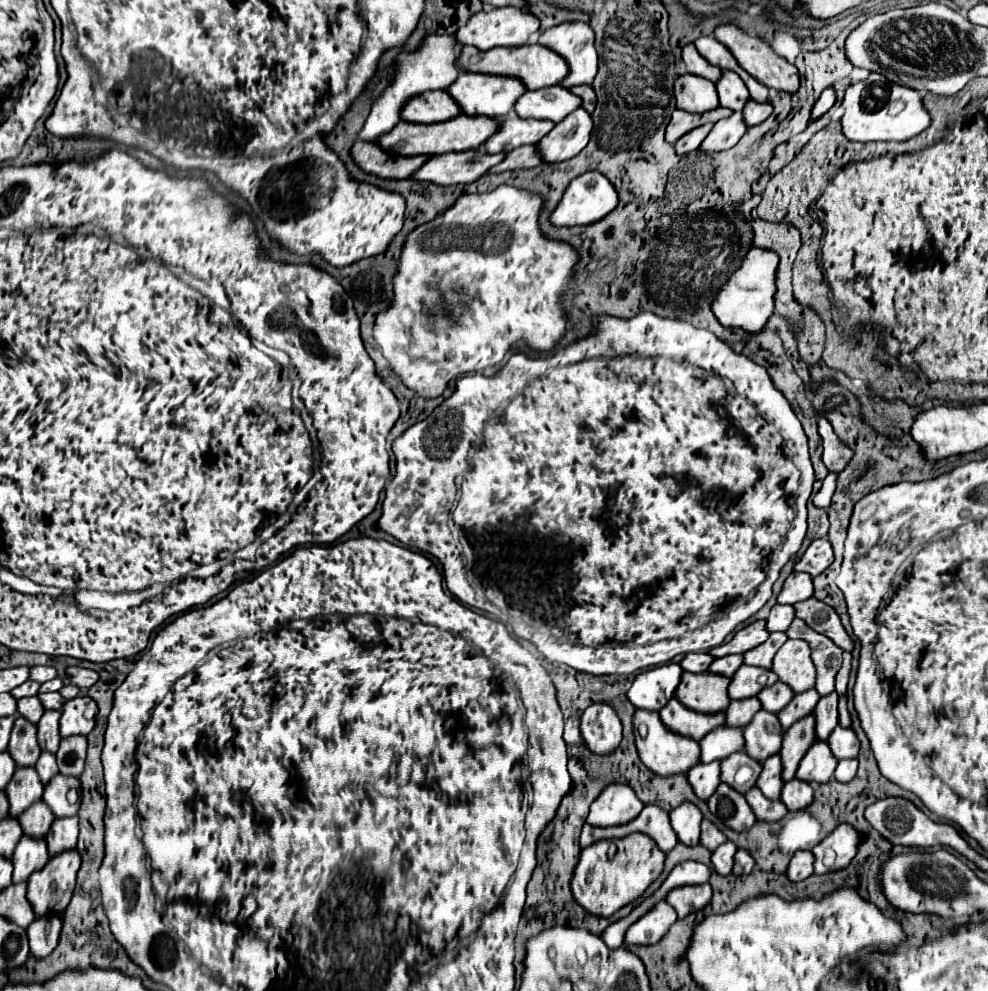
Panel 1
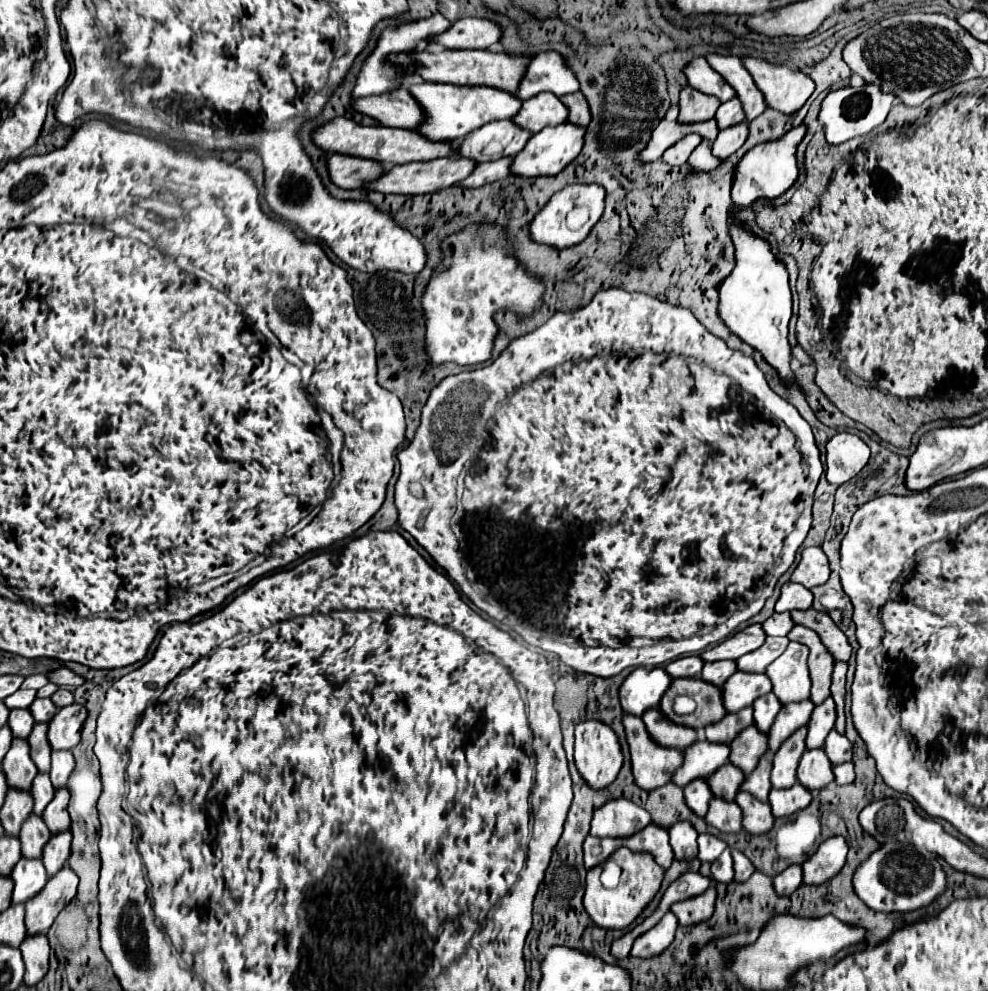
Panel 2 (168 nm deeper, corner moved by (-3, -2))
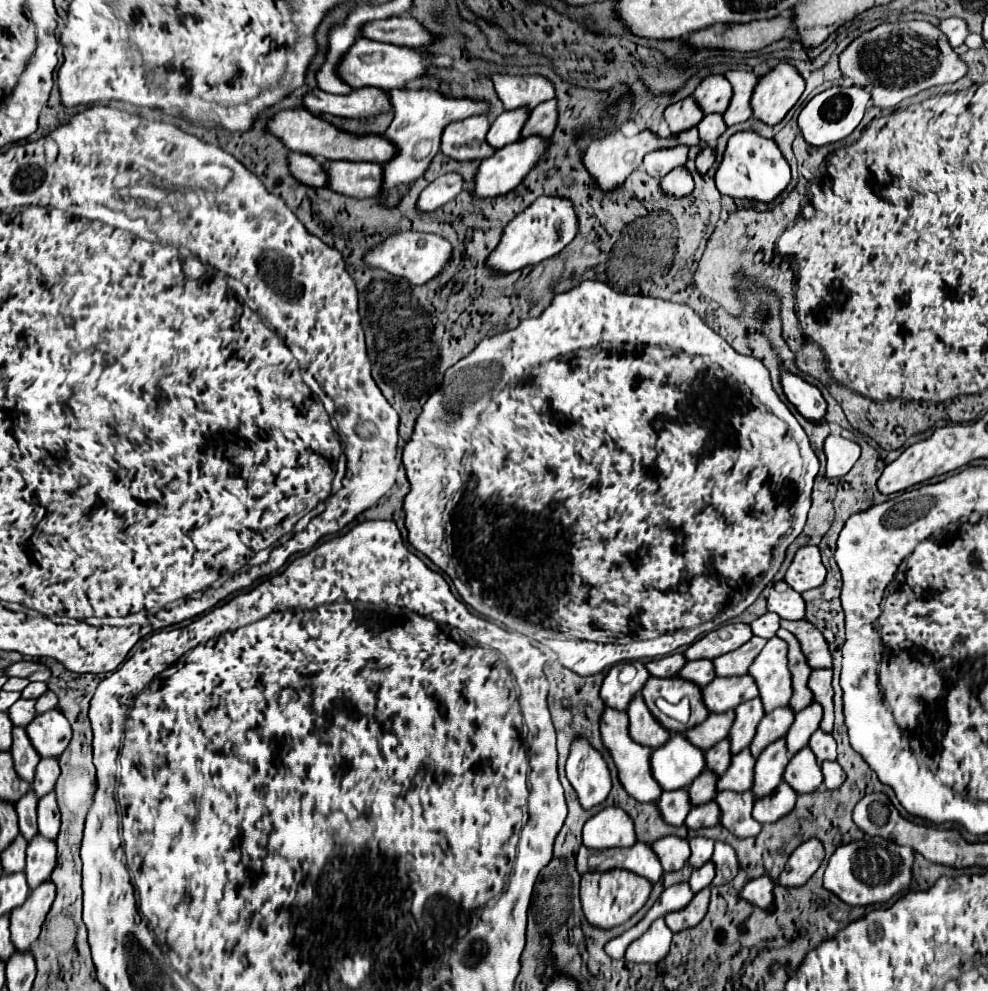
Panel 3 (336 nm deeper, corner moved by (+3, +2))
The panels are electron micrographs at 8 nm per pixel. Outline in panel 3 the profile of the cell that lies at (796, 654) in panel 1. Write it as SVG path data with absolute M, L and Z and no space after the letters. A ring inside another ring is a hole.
M779 637L767 641L747 671L759 689L765 713L783 707L791 699L791 673L787 669L787 643Z

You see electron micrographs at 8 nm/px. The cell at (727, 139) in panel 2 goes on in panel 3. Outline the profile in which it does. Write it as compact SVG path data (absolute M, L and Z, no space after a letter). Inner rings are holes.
M705 147L705 149L697 155L697 173L699 173L699 175L705 175L705 173L711 169L713 161L715 161L713 149L711 149L711 147Z

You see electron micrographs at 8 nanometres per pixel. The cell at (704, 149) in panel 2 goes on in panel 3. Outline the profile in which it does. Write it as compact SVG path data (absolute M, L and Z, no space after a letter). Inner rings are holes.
M685 167L673 169L661 179L661 191L673 197L685 197L693 191L693 179Z

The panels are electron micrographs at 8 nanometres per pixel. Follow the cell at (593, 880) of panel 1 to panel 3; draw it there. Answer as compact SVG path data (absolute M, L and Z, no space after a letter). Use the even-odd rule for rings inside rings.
M621 869L601 873L601 875L587 873L581 877L581 907L583 907L585 919L591 925L601 929L611 929L631 919L645 905L649 893L651 893L651 883L647 879Z

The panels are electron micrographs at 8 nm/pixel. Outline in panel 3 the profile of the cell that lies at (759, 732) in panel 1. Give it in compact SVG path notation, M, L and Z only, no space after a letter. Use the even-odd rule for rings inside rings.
M723 739L719 745L713 745L711 749L705 751L705 769L711 769L715 775L723 775L725 769L731 763L731 751L729 751L729 741Z

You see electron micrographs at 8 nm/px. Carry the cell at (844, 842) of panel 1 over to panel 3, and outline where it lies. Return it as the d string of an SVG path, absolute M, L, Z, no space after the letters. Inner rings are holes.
M809 839L803 841L787 859L785 869L777 877L777 883L783 887L801 887L825 859L825 849L821 841Z

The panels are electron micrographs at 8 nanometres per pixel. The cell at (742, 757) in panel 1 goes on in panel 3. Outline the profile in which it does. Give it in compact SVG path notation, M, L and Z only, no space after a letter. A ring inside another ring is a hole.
M703 771L687 789L689 797L691 797L691 805L703 805L703 803L711 801L715 797L715 781L717 781L715 773Z

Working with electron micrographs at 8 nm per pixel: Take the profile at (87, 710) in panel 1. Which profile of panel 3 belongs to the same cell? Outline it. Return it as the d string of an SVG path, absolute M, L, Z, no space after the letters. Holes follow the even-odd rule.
M59 709L37 715L25 731L41 757L59 757L71 741L71 725Z

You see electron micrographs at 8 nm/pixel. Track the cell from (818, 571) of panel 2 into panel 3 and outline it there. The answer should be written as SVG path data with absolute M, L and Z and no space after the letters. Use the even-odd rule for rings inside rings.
M801 547L795 553L793 563L785 573L785 583L789 583L797 593L821 587L825 581L825 567L821 563L821 553L817 547Z

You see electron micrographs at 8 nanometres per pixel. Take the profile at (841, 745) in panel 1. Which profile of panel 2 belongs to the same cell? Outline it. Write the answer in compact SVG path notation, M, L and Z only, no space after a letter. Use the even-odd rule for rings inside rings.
M835 729L829 733L823 749L825 749L825 753L827 753L827 757L829 757L829 761L833 765L839 765L839 763L845 763L845 761L853 759L853 745L851 745L851 741L845 735L837 733Z

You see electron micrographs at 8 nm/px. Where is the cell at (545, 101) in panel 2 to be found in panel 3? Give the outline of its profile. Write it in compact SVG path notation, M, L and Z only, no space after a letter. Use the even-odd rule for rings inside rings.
M515 109L515 111L503 111L489 127L487 133L487 143L493 149L501 149L503 145L515 143L519 141L521 135L521 127L525 125L529 117L527 109Z

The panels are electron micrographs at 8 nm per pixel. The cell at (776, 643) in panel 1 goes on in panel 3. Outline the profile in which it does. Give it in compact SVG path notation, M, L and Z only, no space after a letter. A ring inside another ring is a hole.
M751 637L751 641L743 643L739 649L725 653L717 659L713 659L715 665L715 675L717 677L731 677L731 675L745 675L751 661L759 655L759 651L763 649L763 645L767 643L767 639L761 637Z

